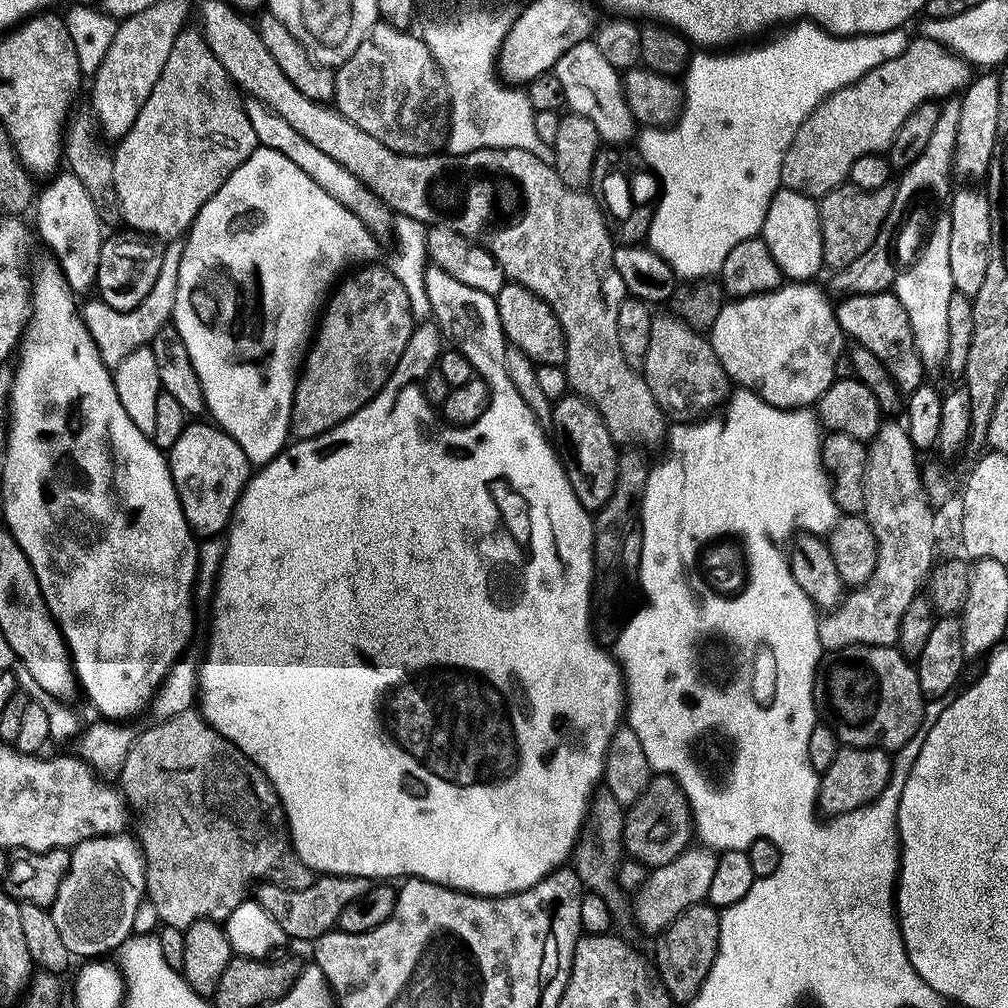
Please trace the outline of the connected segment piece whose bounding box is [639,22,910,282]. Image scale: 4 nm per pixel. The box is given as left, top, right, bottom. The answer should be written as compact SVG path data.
M796 22L785 27L781 36L776 36L773 40L768 40L765 44L756 44L753 48L744 48L741 52L736 50L700 50L691 57L687 68L682 73L682 107L678 119L667 126L648 126L639 133L640 136L640 156L656 171L656 176L660 179L660 188L664 193L660 196L660 201L656 204L656 209L652 212L652 221L648 224L647 247L654 249L664 261L666 261L677 277L691 282L701 278L712 278L717 275L726 262L726 254L738 246L738 242L746 242L759 237L764 231L764 219L766 210L772 196L781 187L780 175L782 174L782 162L794 134L800 128L800 123L819 106L830 94L858 82L858 78L865 76L870 70L882 66L882 62L890 62L890 58L898 58L907 50L910 43L910 36L904 33L903 27L893 28L890 32L873 32L871 36L834 36L827 32L819 24L811 22Z

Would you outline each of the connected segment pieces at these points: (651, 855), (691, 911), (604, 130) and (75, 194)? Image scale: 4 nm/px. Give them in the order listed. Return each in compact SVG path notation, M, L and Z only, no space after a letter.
M660 774L649 783L644 797L627 809L624 830L624 850L631 859L649 869L674 862L693 843L692 811L686 794L673 776Z
M705 902L703 904L694 904L692 907L686 909L679 918L669 926L669 928L664 929L663 932L659 933L658 939L660 940L656 944L656 968L654 964L654 972L658 977L659 983L664 985L664 991L667 992L668 996L677 1005L685 1006L698 994L699 990L702 989L703 983L706 980L706 976L710 973L710 968L714 964L715 956L719 953L719 920L720 912L713 908L711 904Z
M591 39L582 41L578 46L570 46L570 50L562 54L562 90L565 105L575 115L590 118L601 141L620 144L631 138L632 131L633 136L637 131L638 121L624 97L621 73L602 58L598 46Z
M61 171L48 183L50 184L45 189L42 188L34 200L36 228L50 244L68 287L73 293L81 294L80 292L86 291L88 287L91 289L96 282L96 269L92 263L99 257L102 247L100 211L94 206L86 186L82 186L82 182L78 182L72 172Z

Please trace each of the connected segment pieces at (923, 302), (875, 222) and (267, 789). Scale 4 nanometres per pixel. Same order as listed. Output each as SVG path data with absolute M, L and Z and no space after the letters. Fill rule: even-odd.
M940 212L920 258L916 264L897 275L894 285L896 296L910 318L910 330L914 330L916 349L922 357L931 358L936 352L936 344L946 346L950 338L948 303L955 292L950 271L950 233L950 216L946 212Z
M845 182L839 188L830 190L825 196L819 197L820 229L824 239L824 263L829 269L839 270L846 267L858 254L862 254L875 242L884 220L890 214L891 203L895 200L895 187L891 183L882 186L878 190L862 190L852 187L851 183Z
M195 707L188 708L182 714L174 714L165 720L152 722L145 732L137 731L135 740L126 754L126 760L119 768L118 777L120 777L118 787L123 792L125 800L133 809L140 808L138 843L144 854L144 891L146 899L154 904L161 925L186 929L199 920L224 922L230 914L234 913L240 903L249 899L250 889L257 882L278 884L281 888L290 890L306 890L306 886L315 882L317 873L313 872L310 866L306 866L306 862L302 862L300 855L296 853L288 831L288 820L284 817L284 807L274 786L266 778L266 774L249 756L242 754L242 750L238 750L234 742L230 742L222 734L218 734L218 730L211 728L206 718Z

